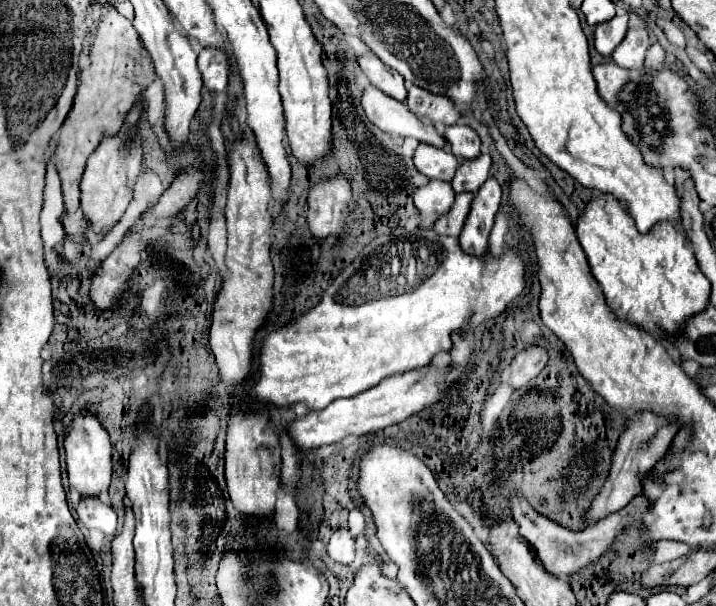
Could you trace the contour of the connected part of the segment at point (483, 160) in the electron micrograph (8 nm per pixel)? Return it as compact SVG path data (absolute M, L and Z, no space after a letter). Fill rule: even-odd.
M479 155L477 159L467 159L463 165L459 165L451 185L455 193L477 193L479 187L487 181L489 169L491 169L491 157L489 155Z

